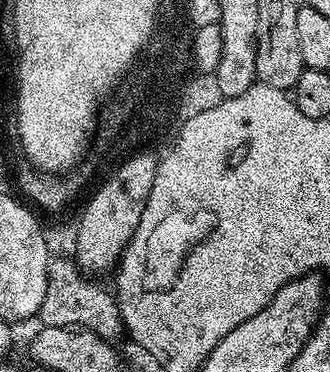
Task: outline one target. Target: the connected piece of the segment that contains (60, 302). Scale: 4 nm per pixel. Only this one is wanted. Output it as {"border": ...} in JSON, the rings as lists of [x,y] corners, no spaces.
{"border":[[[52,257],[47,264],[45,300],[41,300],[38,321],[42,325],[57,328],[70,326],[92,330],[97,336],[115,340],[118,334],[124,333],[123,321],[119,315],[119,303],[115,301],[115,295],[110,289],[102,290],[95,282],[98,281],[84,277],[78,265],[70,257]]]}

